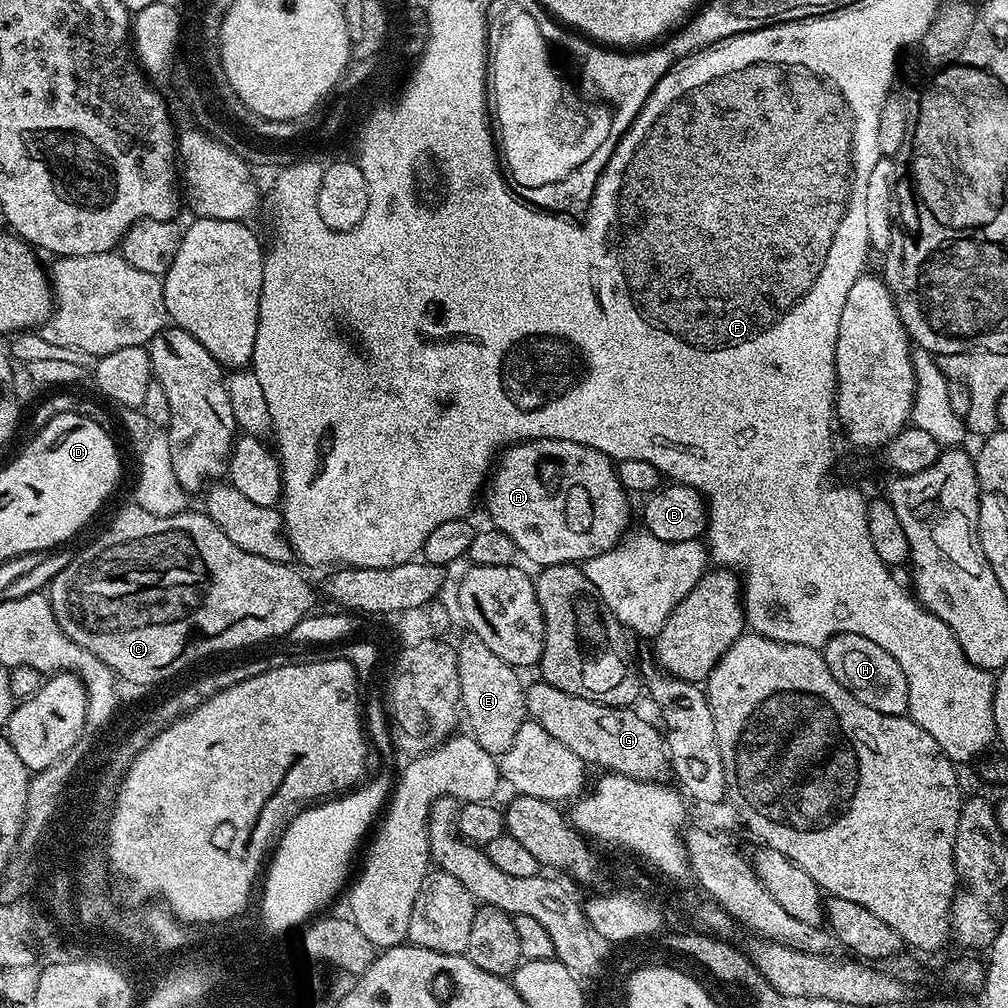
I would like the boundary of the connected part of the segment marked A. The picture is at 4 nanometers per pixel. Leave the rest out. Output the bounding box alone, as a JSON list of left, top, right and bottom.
[486,438,632,566]

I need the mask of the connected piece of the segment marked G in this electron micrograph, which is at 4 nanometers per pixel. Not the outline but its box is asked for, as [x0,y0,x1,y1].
[525,680,670,781]

